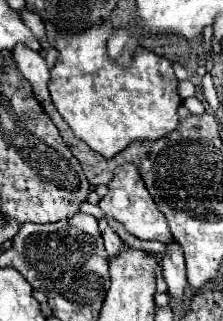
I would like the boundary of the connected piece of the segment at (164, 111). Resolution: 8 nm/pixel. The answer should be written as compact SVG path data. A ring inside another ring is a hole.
M98 25L80 35L56 35L54 47L60 57L50 71L48 83L52 103L70 129L106 159L112 159L134 141L156 141L172 133L180 123L178 107L182 103L178 79L168 59L144 49L136 51L128 69L108 59L106 39L112 31L112 25Z

